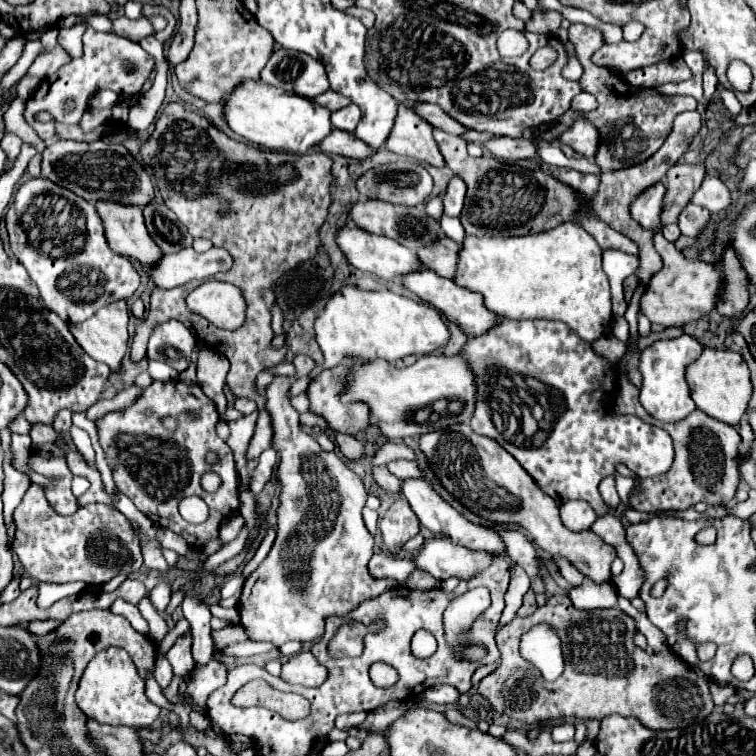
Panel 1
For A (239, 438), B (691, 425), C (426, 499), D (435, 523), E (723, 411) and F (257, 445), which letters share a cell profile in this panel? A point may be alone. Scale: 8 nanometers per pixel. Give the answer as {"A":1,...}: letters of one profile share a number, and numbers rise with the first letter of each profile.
{"A":1,"B":2,"C":3,"D":3,"E":4,"F":5}

